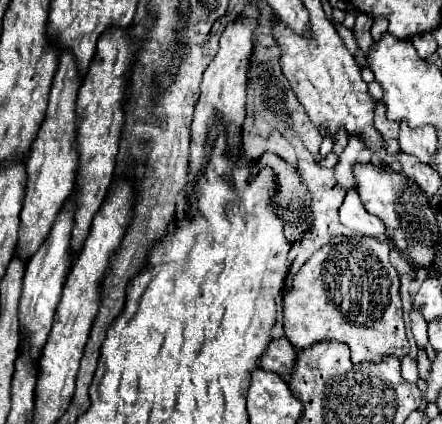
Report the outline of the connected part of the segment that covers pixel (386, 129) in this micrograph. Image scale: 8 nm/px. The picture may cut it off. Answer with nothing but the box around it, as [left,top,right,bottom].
[373,102,399,138]

